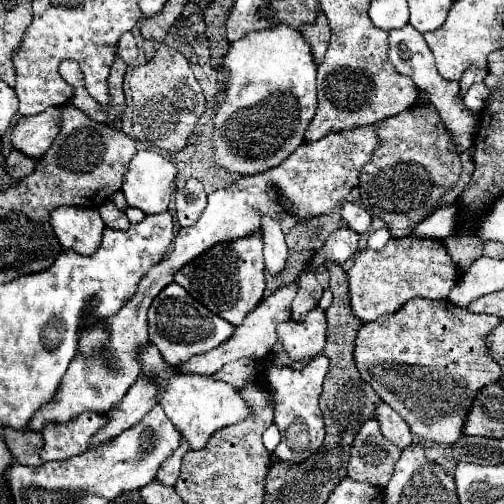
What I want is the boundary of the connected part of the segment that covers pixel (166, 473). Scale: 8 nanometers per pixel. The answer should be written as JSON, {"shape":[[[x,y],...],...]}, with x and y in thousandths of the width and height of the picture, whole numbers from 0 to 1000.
{"shape":[[[361,877],[357,881],[357,889],[353,893],[345,893],[345,901],[317,925],[317,933],[313,933],[313,952],[317,956],[325,956],[325,960],[333,960],[333,964],[345,964],[345,956],[353,952],[353,944],[357,944],[357,917],[361,917],[361,905],[365,905],[365,897],[373,897],[377,889],[373,889],[373,877]]]}

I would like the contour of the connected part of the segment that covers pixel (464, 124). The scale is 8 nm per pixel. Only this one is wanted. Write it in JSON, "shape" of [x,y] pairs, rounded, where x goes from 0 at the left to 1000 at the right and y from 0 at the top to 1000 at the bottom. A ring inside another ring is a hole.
{"shape":[[[813,48],[802,52],[802,56],[794,56],[794,60],[774,60],[770,67],[774,67],[774,71],[770,71],[770,91],[774,91],[770,115],[774,115],[778,131],[782,131],[794,147],[813,151],[813,155],[821,159],[821,167],[825,167],[833,179],[841,179],[841,183],[849,187],[853,206],[865,210],[865,218],[873,222],[873,234],[881,238],[885,254],[897,262],[897,270],[901,270],[901,278],[905,278],[909,302],[921,302],[925,294],[933,294],[933,274],[944,266],[944,258],[948,258],[952,246],[948,246],[948,234],[937,230],[937,226],[921,214],[917,198],[909,194],[909,179],[913,179],[913,175],[909,175],[909,163],[889,163],[889,159],[881,159],[881,155],[869,147],[869,139],[865,139],[865,131],[861,131],[861,111],[857,111],[857,103],[853,103],[849,87],[841,83],[841,71],[837,71],[833,63],[825,63]]]}

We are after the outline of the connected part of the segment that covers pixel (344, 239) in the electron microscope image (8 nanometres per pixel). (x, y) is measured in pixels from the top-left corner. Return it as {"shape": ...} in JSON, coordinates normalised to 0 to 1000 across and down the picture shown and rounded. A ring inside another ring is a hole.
{"shape":[[[694,452],[663,456],[643,480],[643,488],[615,516],[615,532],[627,536],[631,528],[643,528],[651,516],[663,524],[683,524],[687,516],[702,512],[702,504],[710,500],[710,472],[714,464],[706,464]]]}

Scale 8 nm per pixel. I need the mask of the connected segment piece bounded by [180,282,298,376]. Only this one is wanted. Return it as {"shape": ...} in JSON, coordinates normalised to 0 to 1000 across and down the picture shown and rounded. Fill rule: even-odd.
{"shape":[[[579,560],[571,567],[560,567],[552,571],[544,583],[536,583],[532,591],[524,591],[512,611],[504,619],[496,619],[488,627],[488,635],[464,655],[464,667],[456,675],[448,675],[440,687],[425,690],[421,698],[409,698],[409,702],[393,702],[385,710],[377,710],[369,722],[357,726],[357,734],[365,738],[389,738],[389,742],[429,742],[444,722],[460,718],[460,714],[476,714],[476,710],[500,710],[500,714],[520,714],[524,706],[536,702],[540,687],[548,683],[548,647],[556,639],[567,639],[575,635],[575,603],[583,595],[591,579],[591,563]]]}

